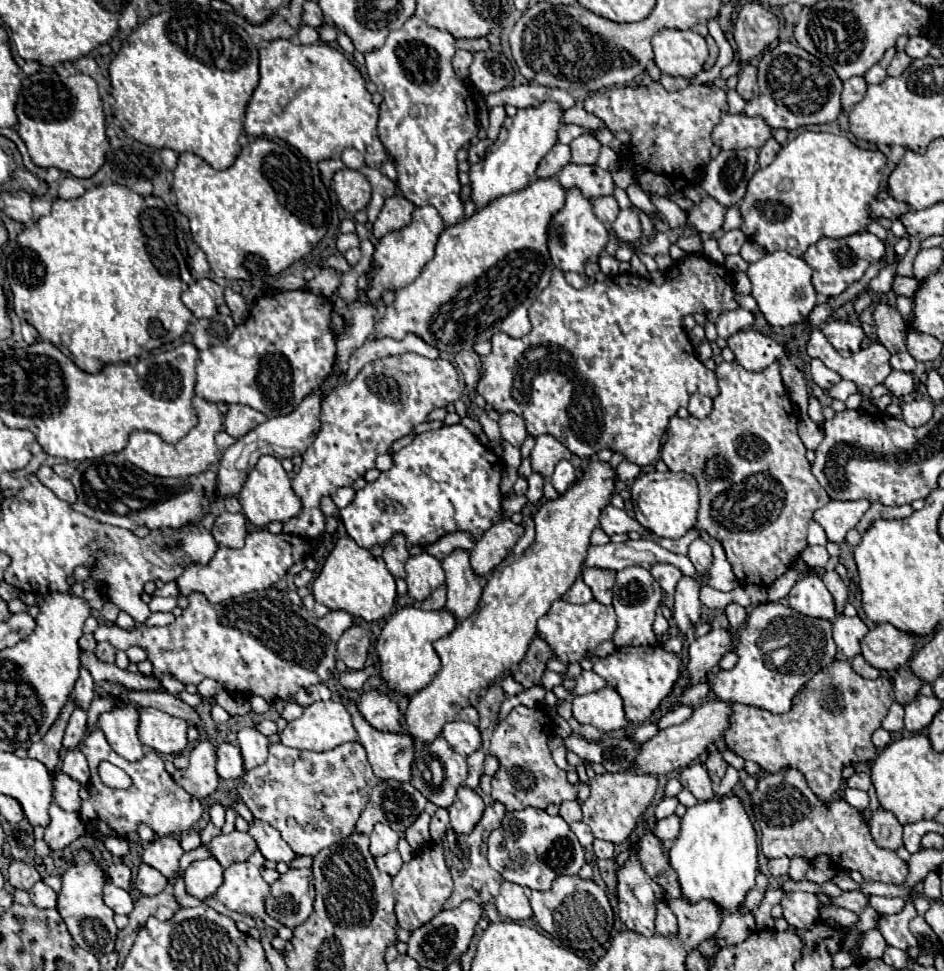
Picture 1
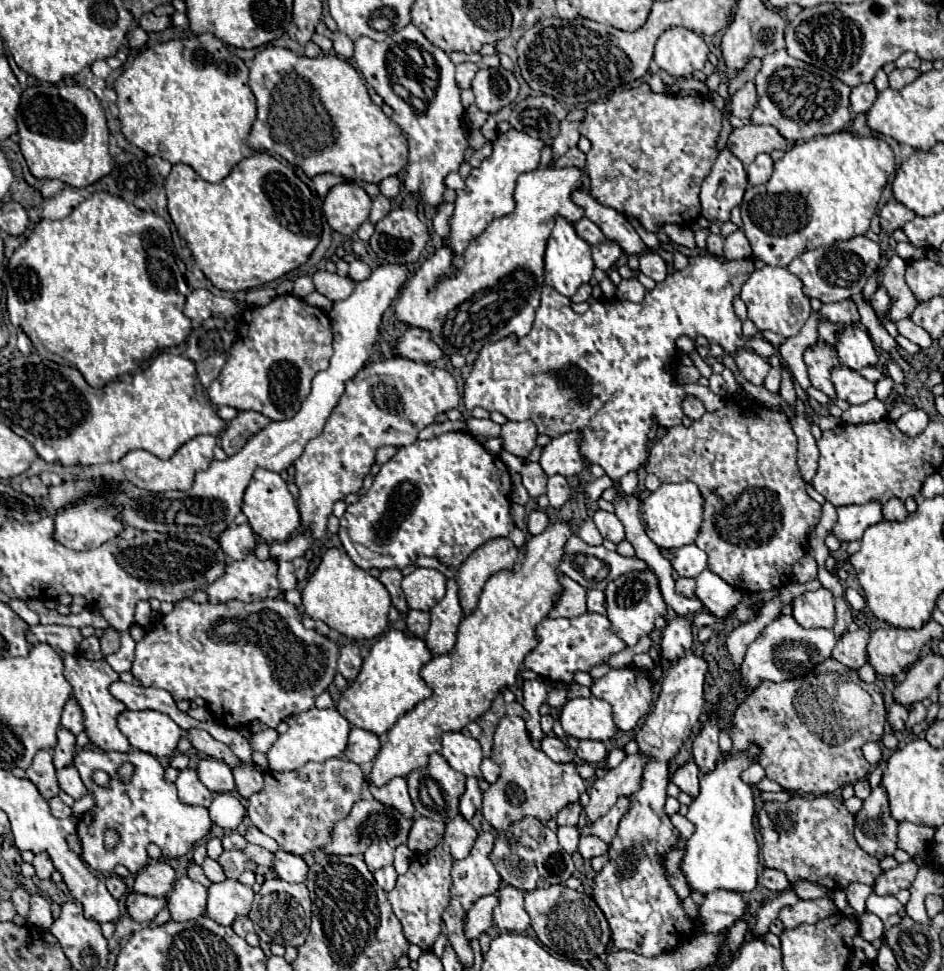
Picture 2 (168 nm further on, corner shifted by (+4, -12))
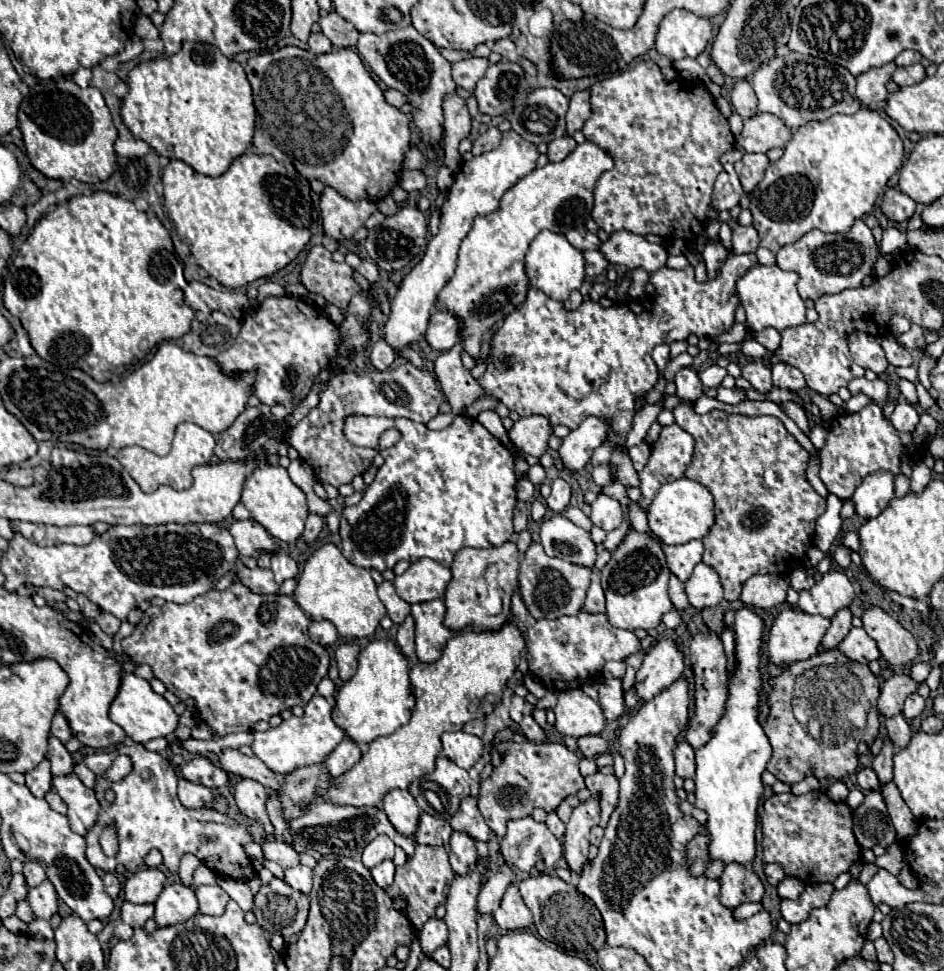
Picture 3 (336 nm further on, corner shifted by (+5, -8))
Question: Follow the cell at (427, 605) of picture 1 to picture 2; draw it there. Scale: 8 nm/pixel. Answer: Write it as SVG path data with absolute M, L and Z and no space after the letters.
M409 610L405 624L407 624L409 634L413 634L417 638L423 638L427 628L429 628L429 614L421 612L421 610Z

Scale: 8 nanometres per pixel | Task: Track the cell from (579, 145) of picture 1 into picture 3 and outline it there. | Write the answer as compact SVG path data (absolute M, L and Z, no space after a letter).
M562 136L562 138L556 138L548 144L548 158L550 162L560 162L564 160L572 150L576 148L576 142L572 136Z

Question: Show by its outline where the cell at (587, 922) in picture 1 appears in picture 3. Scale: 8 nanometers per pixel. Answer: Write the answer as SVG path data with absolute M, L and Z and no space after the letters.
M542 874L538 878L522 880L520 894L524 898L524 904L534 914L536 930L544 940L556 944L566 952L578 954L588 954L590 950L600 950L602 946L606 946L604 922L594 902L580 894L572 884L560 880L556 874Z

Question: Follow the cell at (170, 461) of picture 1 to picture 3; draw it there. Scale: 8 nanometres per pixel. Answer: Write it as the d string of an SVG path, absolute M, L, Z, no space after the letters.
M180 424L176 428L176 438L172 442L170 454L156 456L154 452L148 452L148 450L140 448L140 446L128 446L128 448L118 450L116 458L128 470L128 474L138 482L138 486L144 492L154 492L162 484L172 486L176 490L184 490L184 488L192 486L190 470L194 466L198 466L198 464L208 464L212 454L214 454L214 446L216 446L216 440L214 440L214 436L210 432L202 430L196 424Z

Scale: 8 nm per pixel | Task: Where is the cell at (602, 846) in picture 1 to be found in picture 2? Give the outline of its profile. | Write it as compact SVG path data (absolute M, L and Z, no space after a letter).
M579 834L579 854L581 854L585 860L589 860L589 858L593 858L593 856L605 854L607 848L609 848L609 846L607 846L601 838Z

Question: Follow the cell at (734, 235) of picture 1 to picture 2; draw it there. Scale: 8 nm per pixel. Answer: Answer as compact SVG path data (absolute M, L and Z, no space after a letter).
M743 230L733 232L731 236L725 238L725 248L723 248L723 256L727 260L737 260L737 258L749 258L753 254L751 244L747 240L747 236L743 234Z

